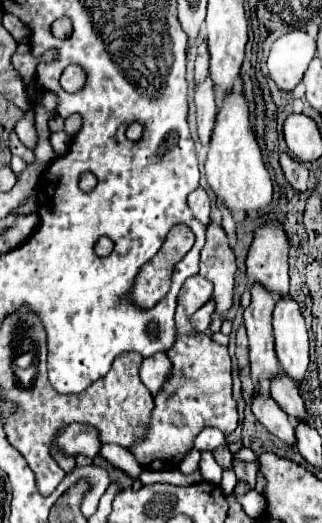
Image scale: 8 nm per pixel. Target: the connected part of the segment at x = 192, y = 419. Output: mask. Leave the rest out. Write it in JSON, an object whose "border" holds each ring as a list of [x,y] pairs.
{"border":[[[199,274],[187,278],[179,292],[175,312],[179,336],[175,346],[167,352],[169,360],[173,362],[173,376],[154,396],[155,408],[151,414],[151,432],[147,434],[147,440],[129,448],[135,454],[135,458],[149,470],[179,468],[185,454],[193,448],[195,436],[207,426],[218,427],[223,434],[229,434],[237,428],[239,414],[237,402],[233,400],[232,366],[228,348],[223,344],[217,344],[207,334],[195,332],[195,328],[189,322],[189,316],[207,300],[211,300],[211,294],[213,284],[201,278]]]}

